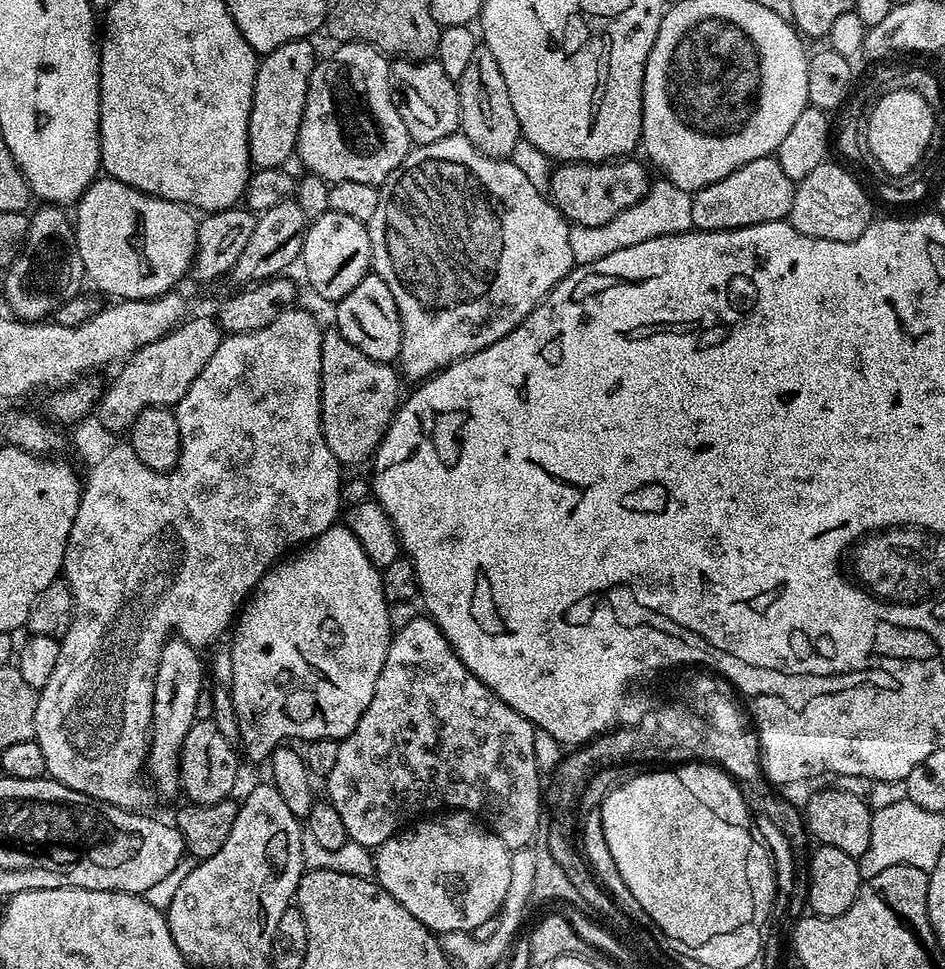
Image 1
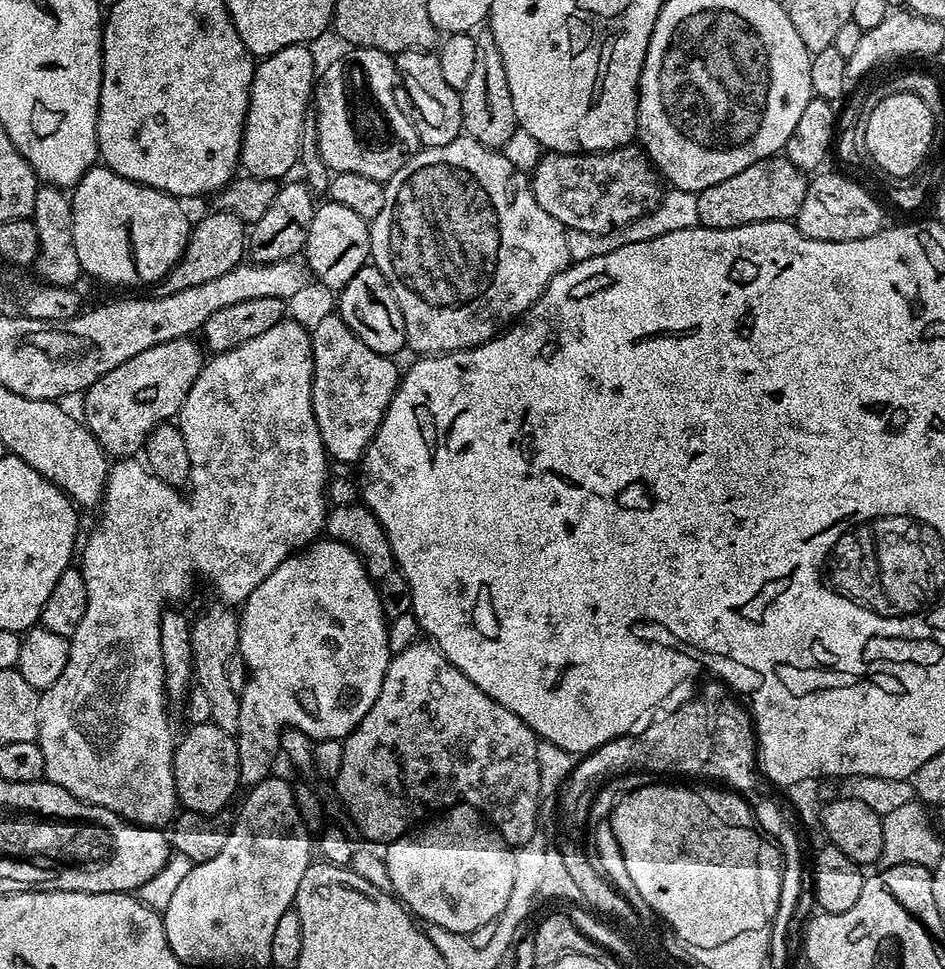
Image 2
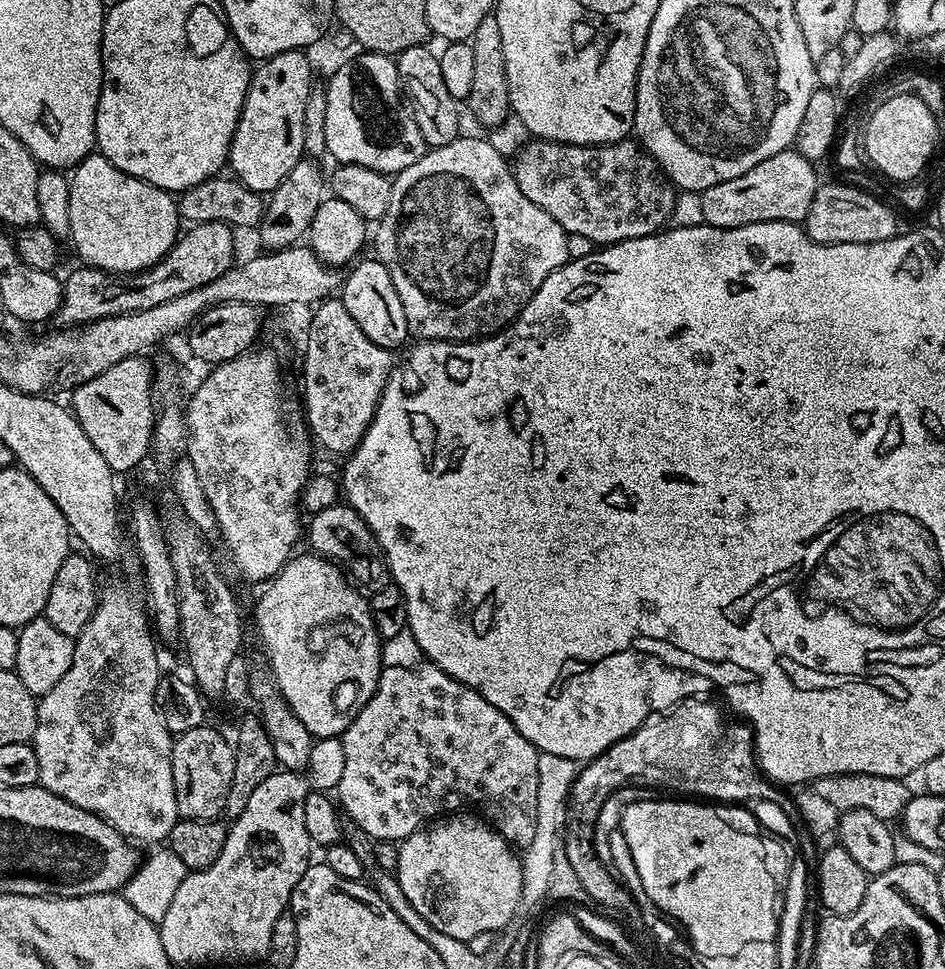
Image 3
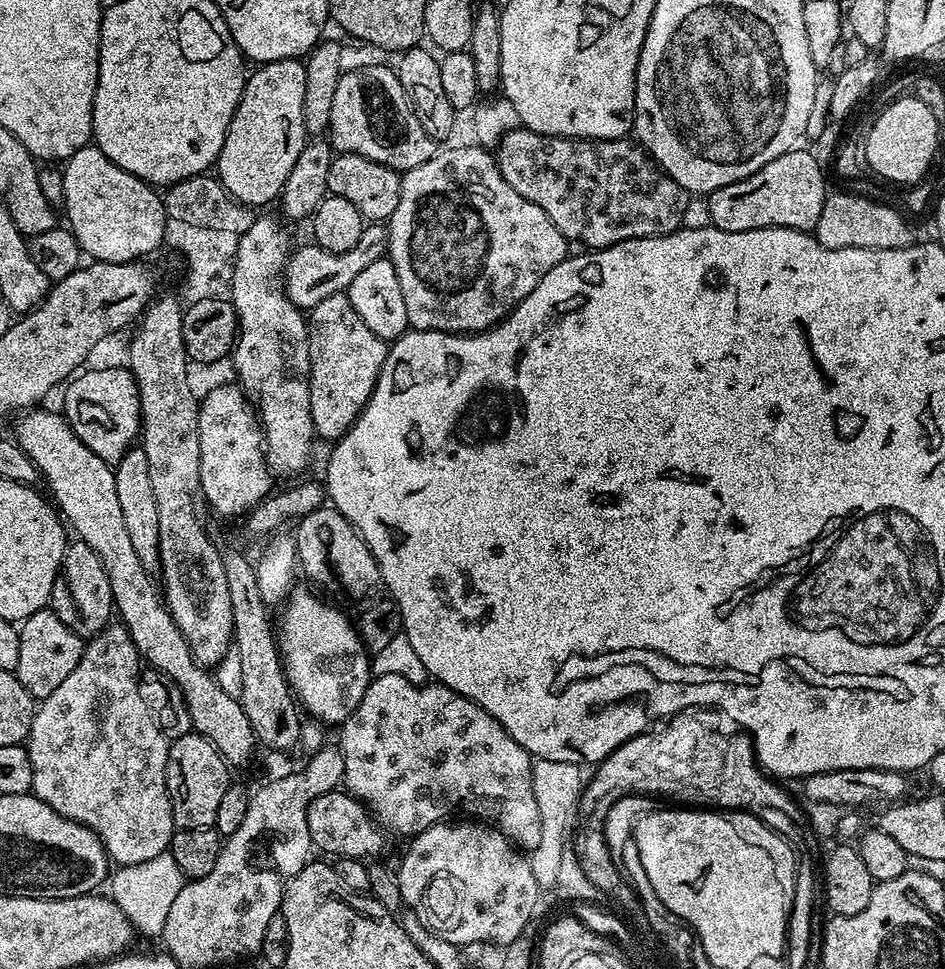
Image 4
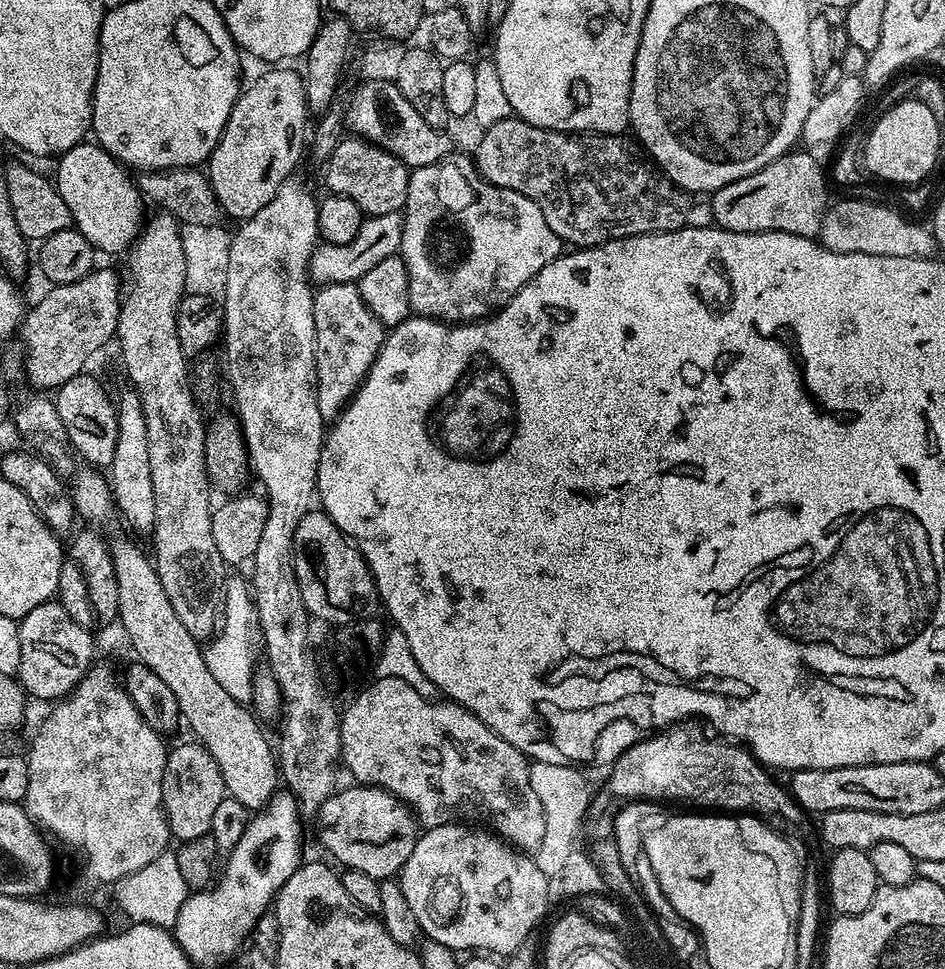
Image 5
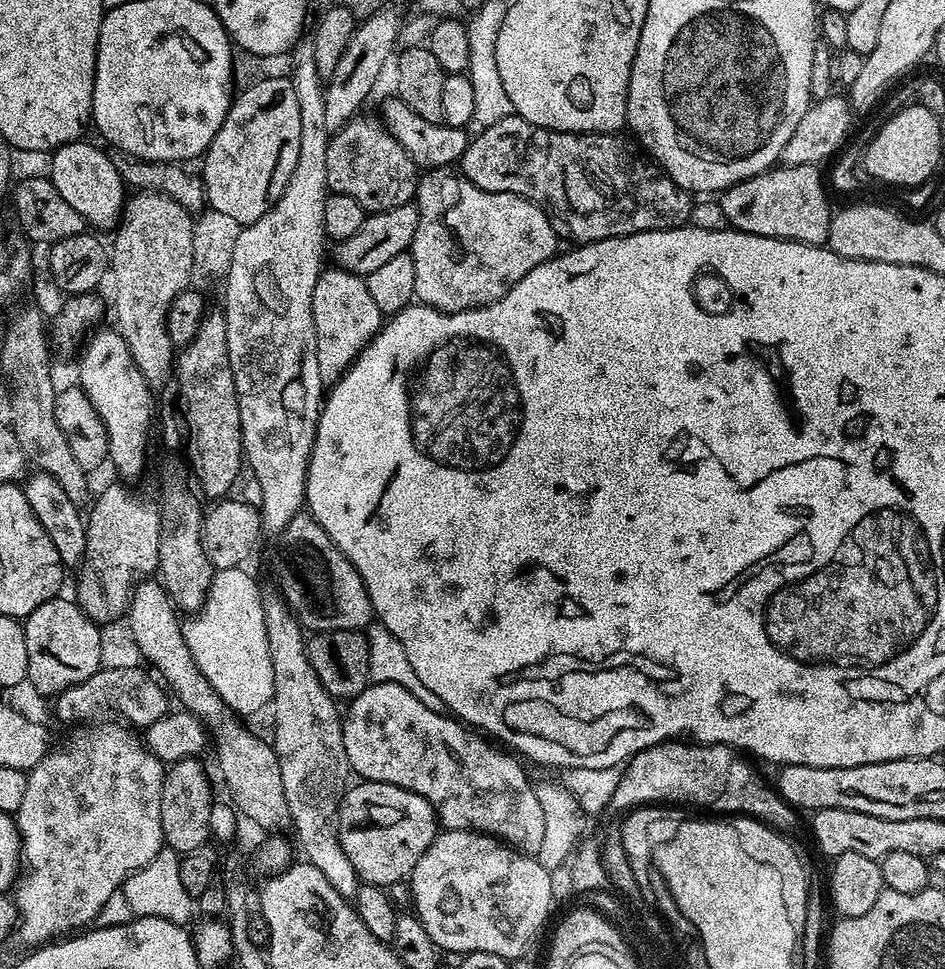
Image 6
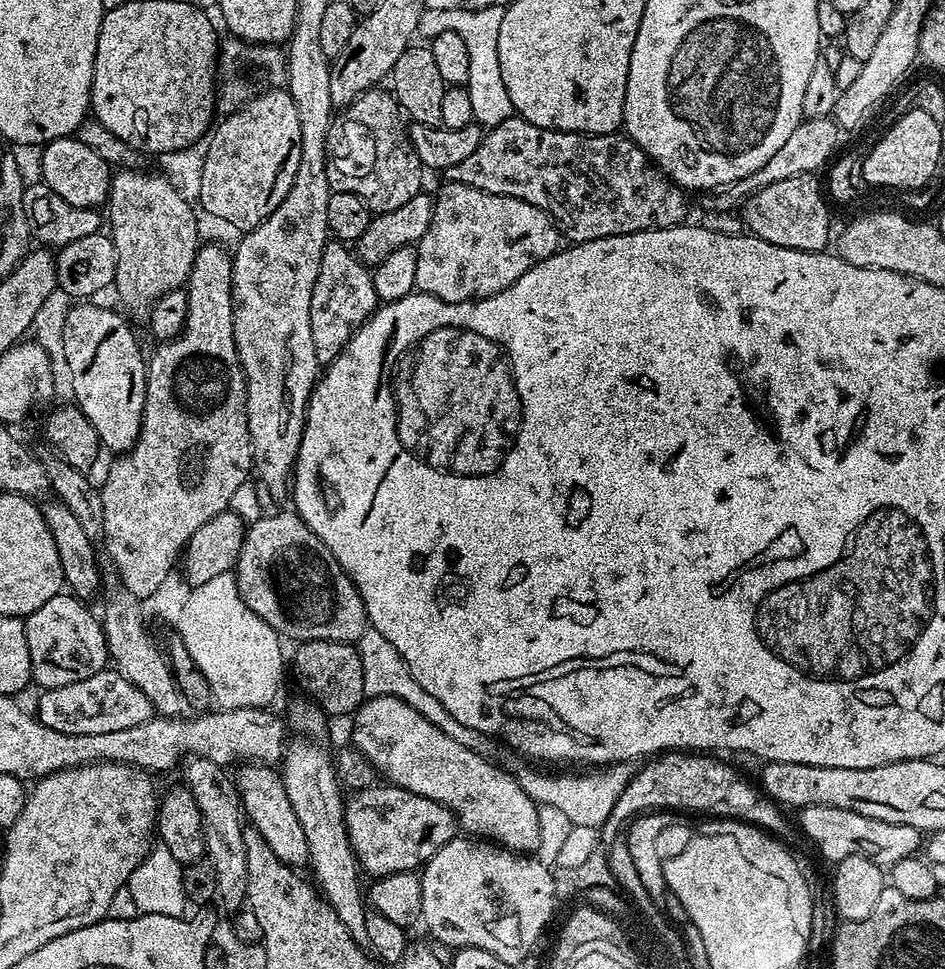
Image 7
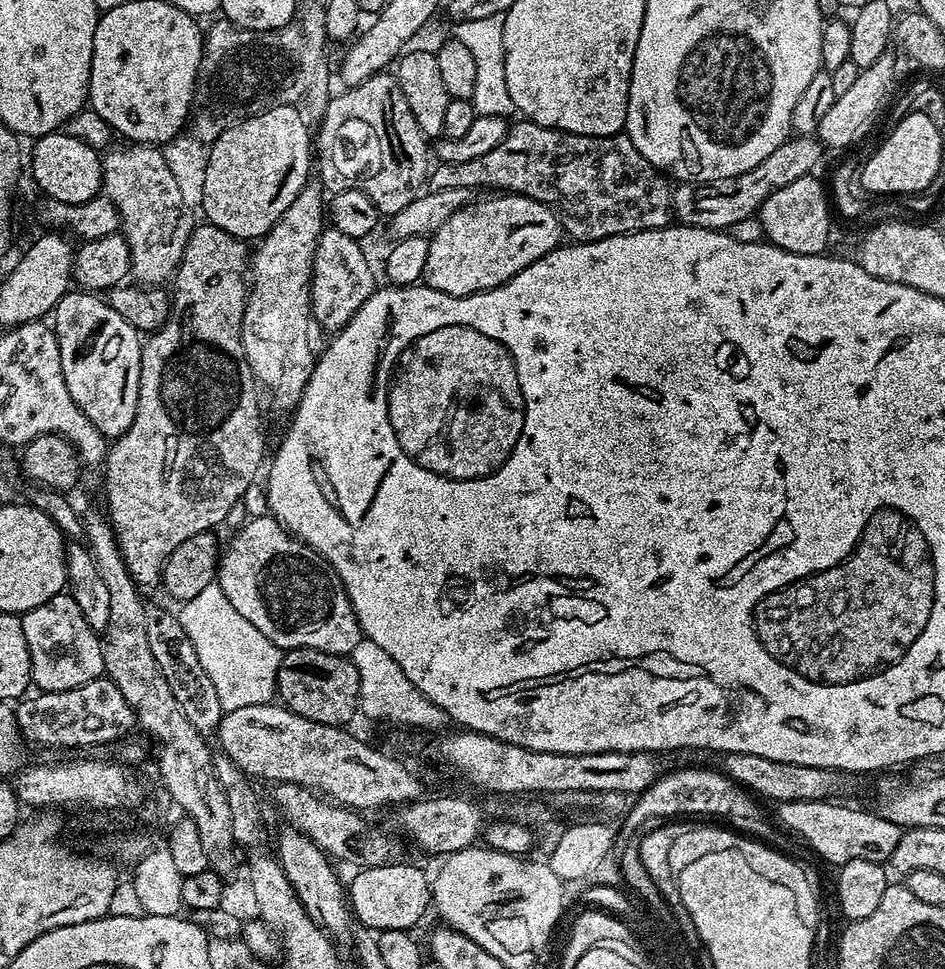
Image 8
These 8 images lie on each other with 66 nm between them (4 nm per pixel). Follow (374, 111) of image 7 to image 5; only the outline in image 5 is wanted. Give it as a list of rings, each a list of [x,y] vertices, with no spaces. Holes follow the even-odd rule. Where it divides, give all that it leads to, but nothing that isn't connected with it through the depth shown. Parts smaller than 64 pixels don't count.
[[[345,138],[326,162],[324,180],[334,196],[350,198],[368,216],[400,212],[406,202],[410,169],[394,154],[382,150],[369,140]]]

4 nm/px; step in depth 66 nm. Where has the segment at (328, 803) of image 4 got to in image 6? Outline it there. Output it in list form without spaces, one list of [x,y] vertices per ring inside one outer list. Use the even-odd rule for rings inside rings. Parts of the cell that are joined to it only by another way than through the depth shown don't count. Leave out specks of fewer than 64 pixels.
[[[360,780],[349,787],[340,798],[340,809],[336,811],[336,837],[342,846],[350,866],[354,866],[357,877],[365,884],[377,884],[379,888],[391,889],[391,884],[399,880],[407,881],[411,877],[418,858],[422,856],[434,842],[438,831],[436,811],[422,798],[422,794],[414,794],[402,786],[394,786],[386,782]]]

